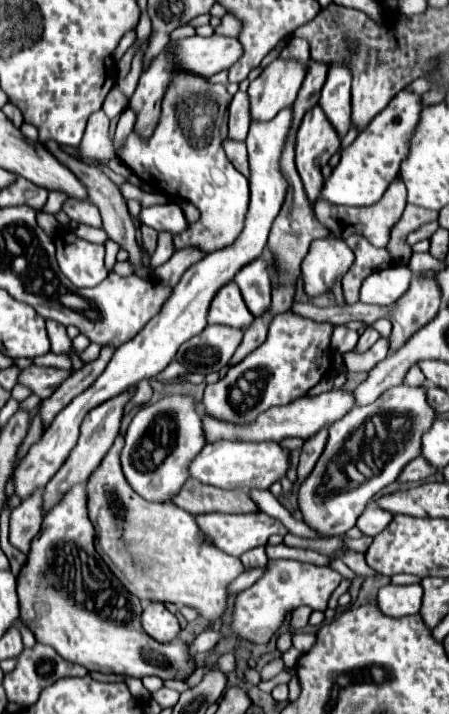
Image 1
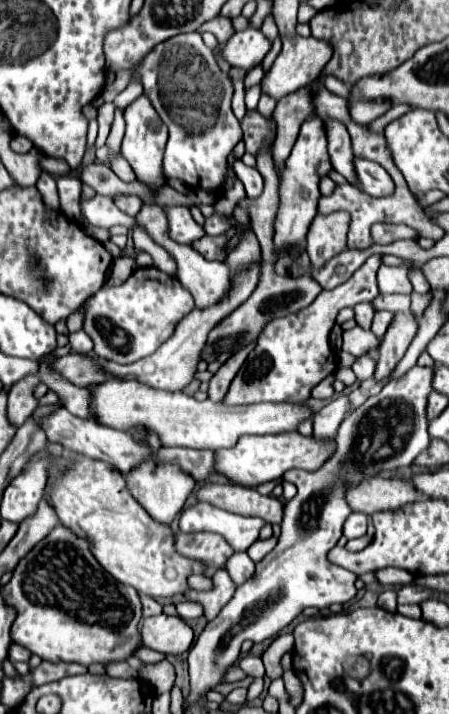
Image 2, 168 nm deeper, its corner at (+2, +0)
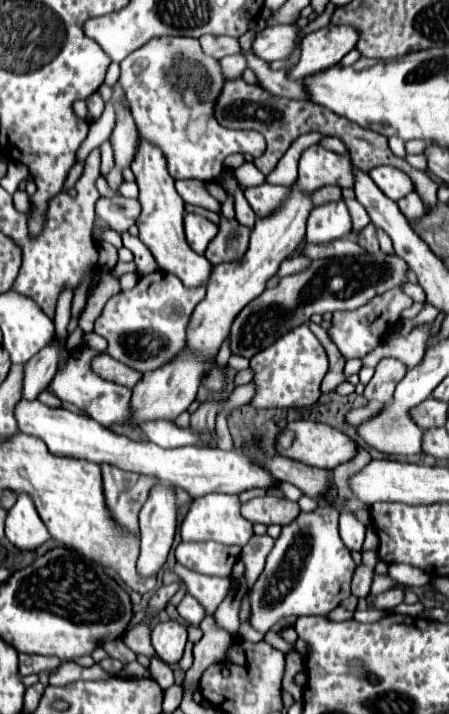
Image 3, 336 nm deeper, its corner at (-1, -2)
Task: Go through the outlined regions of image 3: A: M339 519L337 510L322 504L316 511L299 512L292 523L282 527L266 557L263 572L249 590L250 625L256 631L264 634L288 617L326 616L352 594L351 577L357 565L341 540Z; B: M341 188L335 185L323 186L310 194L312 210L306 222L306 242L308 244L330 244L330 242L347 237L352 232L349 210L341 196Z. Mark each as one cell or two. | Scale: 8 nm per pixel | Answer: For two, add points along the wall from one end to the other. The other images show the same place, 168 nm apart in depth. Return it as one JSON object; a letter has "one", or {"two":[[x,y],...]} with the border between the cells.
{"A":"one","B":{"two":[[342,198],[327,202],[312,206]]}}

